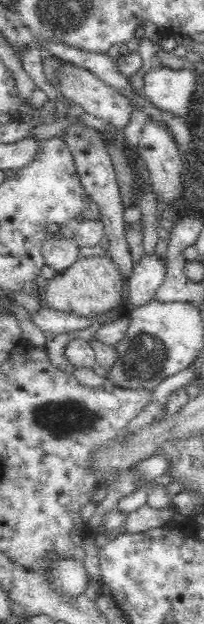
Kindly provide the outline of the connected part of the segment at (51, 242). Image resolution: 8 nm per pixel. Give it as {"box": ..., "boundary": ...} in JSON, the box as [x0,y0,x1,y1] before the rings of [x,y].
{"box":[42,233,79,273],"boundary":[[[53,233],[44,240],[42,246],[44,264],[52,267],[57,273],[64,272],[79,259],[79,250],[71,237],[65,238],[63,235]]]}

